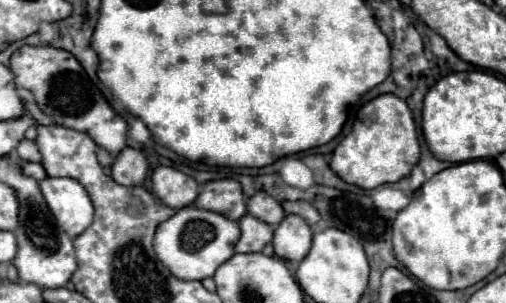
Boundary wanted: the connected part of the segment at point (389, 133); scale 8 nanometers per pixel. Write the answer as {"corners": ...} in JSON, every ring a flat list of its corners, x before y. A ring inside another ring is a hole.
{"corners":[[382,94,358,110,356,120,362,122,362,130,350,130,348,136,336,146,330,168,348,184,370,190,380,184,398,182,408,176,410,170,418,164,420,148,416,138,416,126,412,112,404,100,394,94]]}

